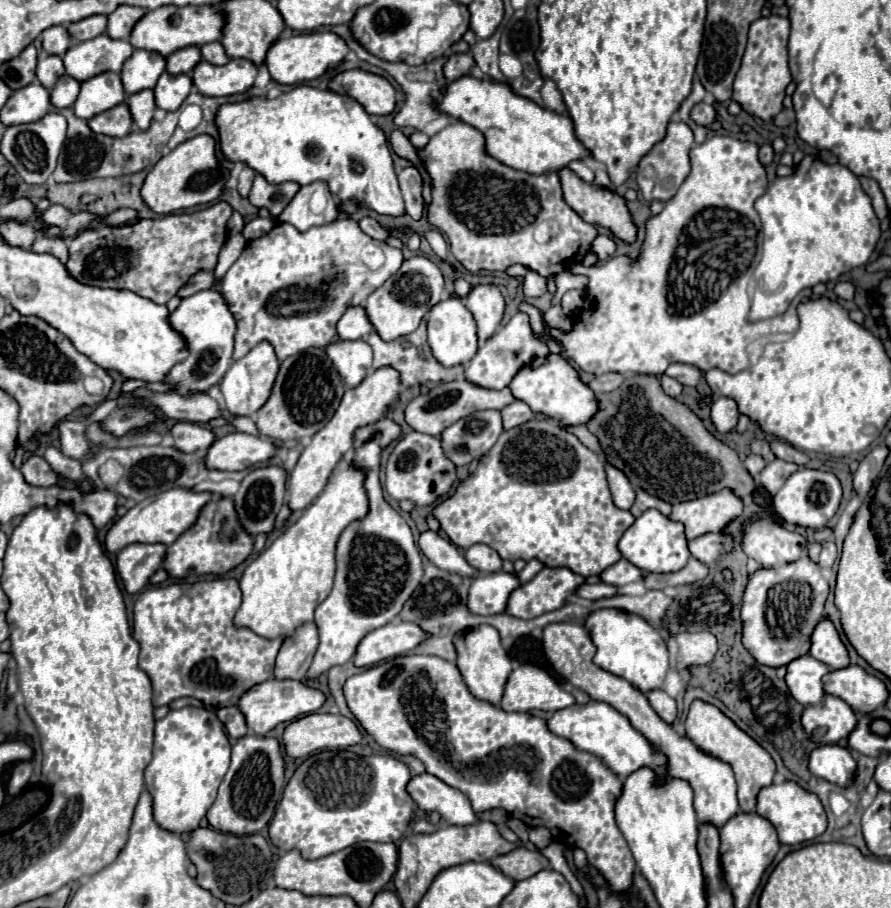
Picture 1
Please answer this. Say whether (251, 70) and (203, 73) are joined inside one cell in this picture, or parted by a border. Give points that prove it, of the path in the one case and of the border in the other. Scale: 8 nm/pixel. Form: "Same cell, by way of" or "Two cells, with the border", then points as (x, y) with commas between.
Same cell, by way of (225, 79), (200, 83)

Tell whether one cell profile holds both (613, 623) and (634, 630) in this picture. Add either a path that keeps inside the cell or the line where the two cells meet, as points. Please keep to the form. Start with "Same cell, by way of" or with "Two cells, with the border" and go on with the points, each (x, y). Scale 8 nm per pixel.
Same cell, by way of (623, 630)

